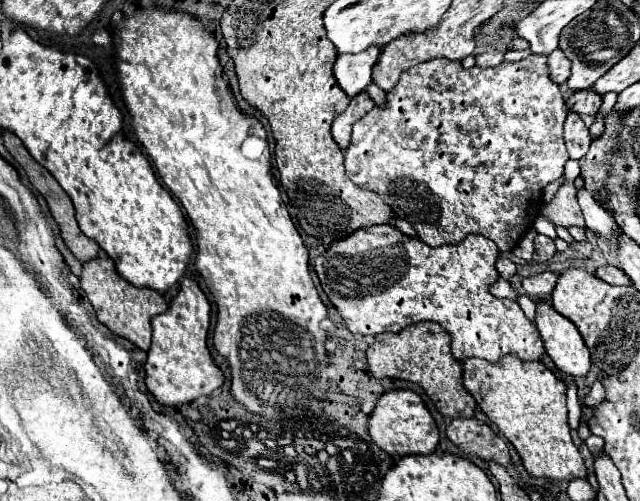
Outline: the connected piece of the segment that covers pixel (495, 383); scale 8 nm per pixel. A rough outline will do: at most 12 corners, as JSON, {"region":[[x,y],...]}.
{"region":[[469,357],[463,385],[529,475],[587,477],[567,387],[543,363]]}

